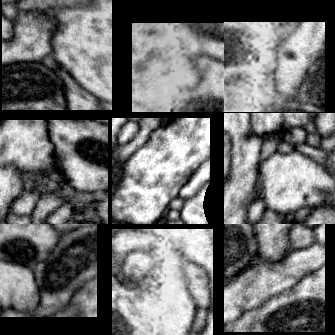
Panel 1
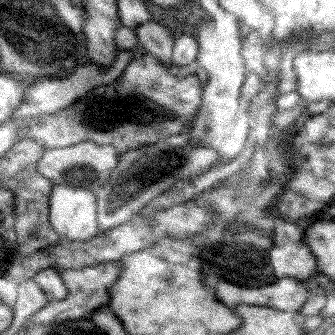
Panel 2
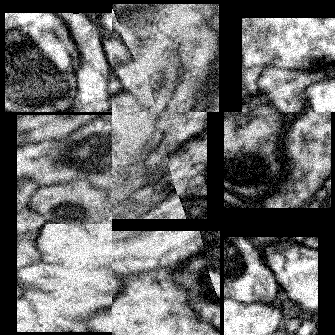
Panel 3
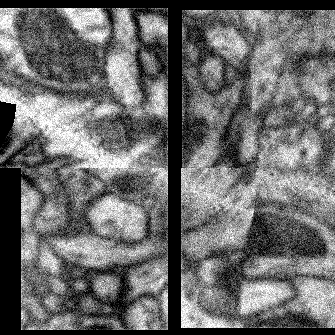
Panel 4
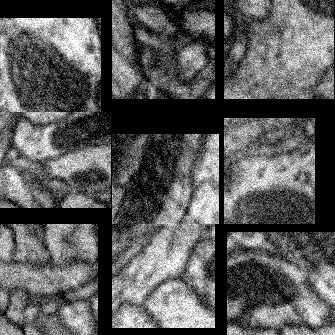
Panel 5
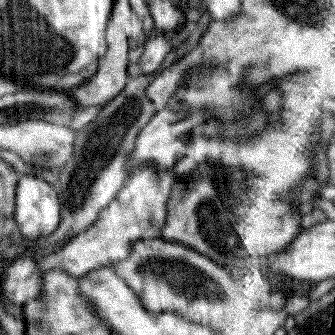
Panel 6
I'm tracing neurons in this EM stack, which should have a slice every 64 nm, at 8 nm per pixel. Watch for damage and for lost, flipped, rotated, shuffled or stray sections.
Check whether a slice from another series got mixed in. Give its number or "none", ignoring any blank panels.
none

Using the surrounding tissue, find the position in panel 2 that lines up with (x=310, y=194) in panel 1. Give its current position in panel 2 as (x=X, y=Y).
(x=334, y=87)

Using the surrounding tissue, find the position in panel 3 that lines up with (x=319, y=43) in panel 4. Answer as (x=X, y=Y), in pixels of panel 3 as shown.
(x=287, y=63)

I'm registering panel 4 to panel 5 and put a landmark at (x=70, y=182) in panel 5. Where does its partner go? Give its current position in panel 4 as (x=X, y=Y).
(x=106, y=184)

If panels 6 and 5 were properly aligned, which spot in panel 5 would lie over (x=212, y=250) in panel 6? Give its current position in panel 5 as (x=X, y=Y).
(x=273, y=247)

